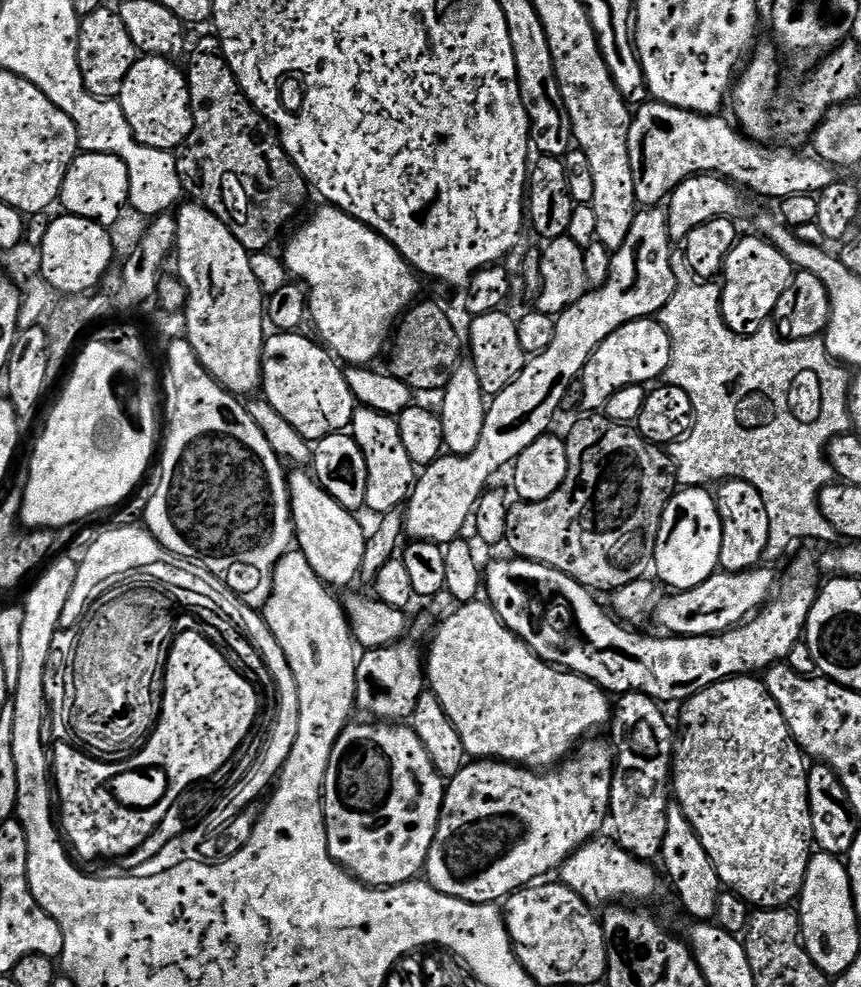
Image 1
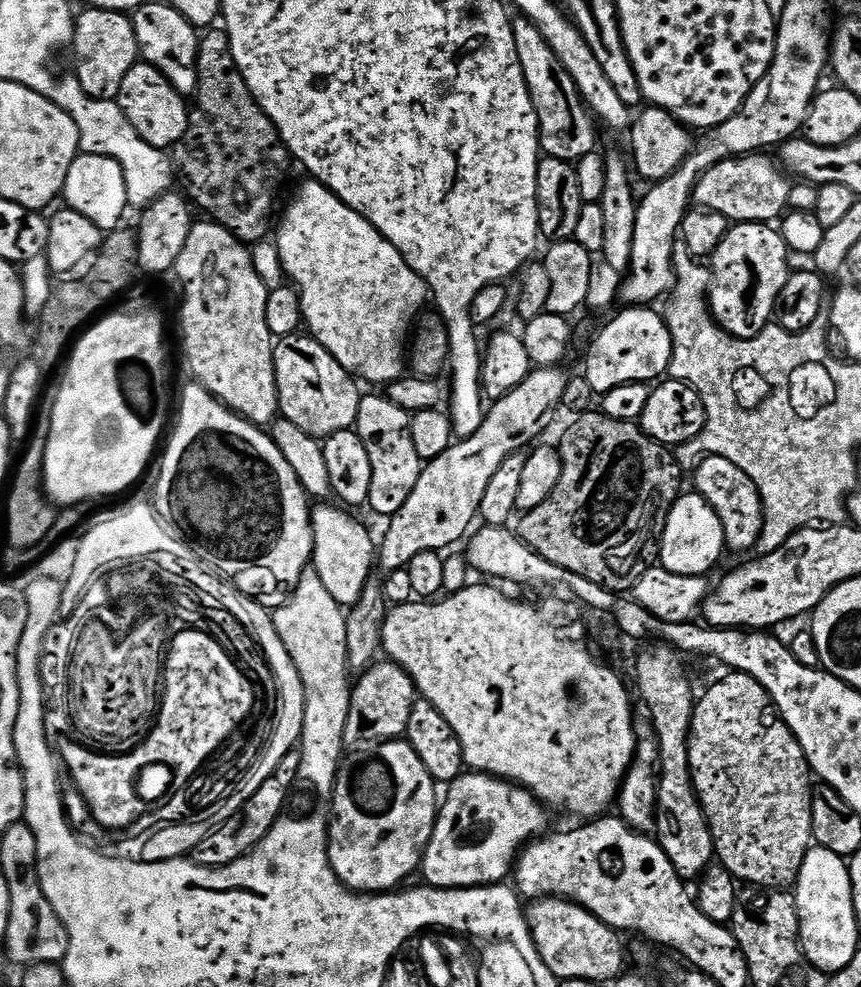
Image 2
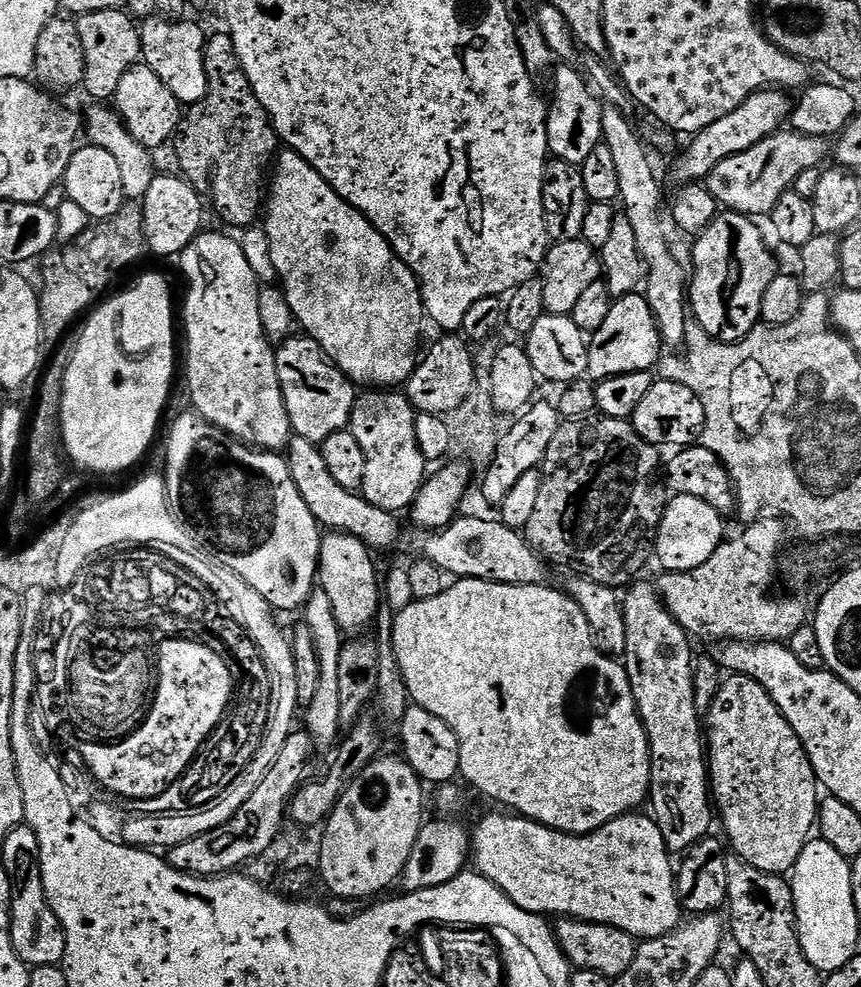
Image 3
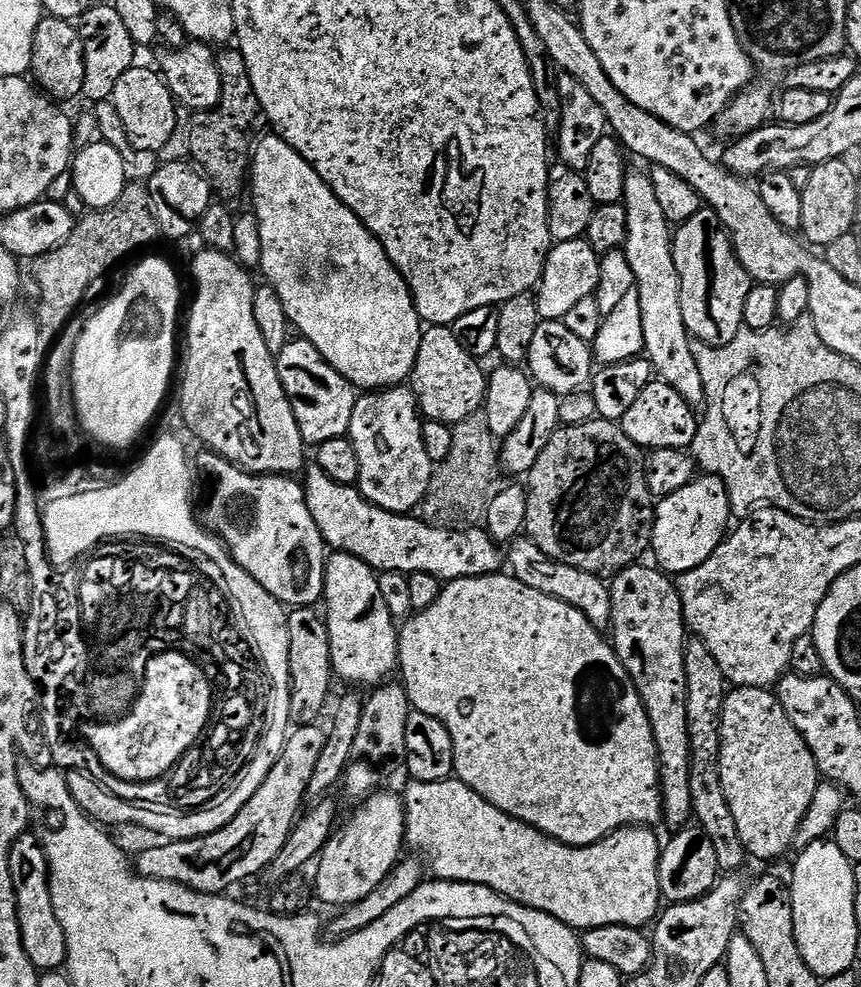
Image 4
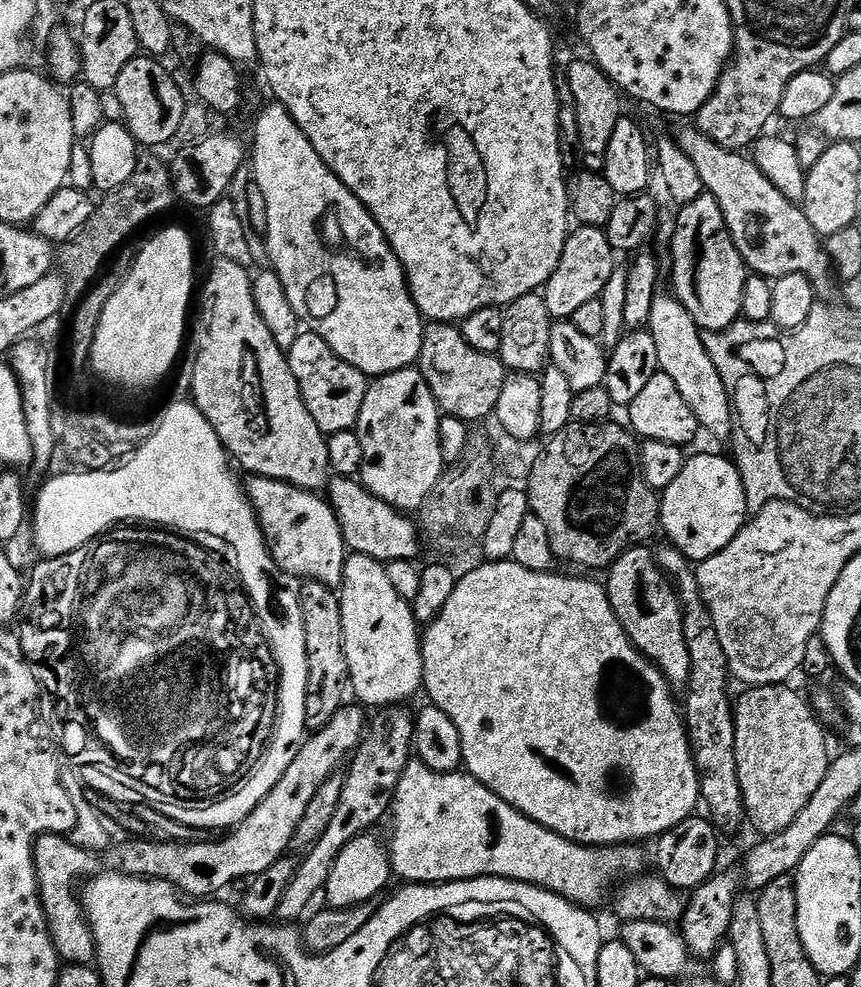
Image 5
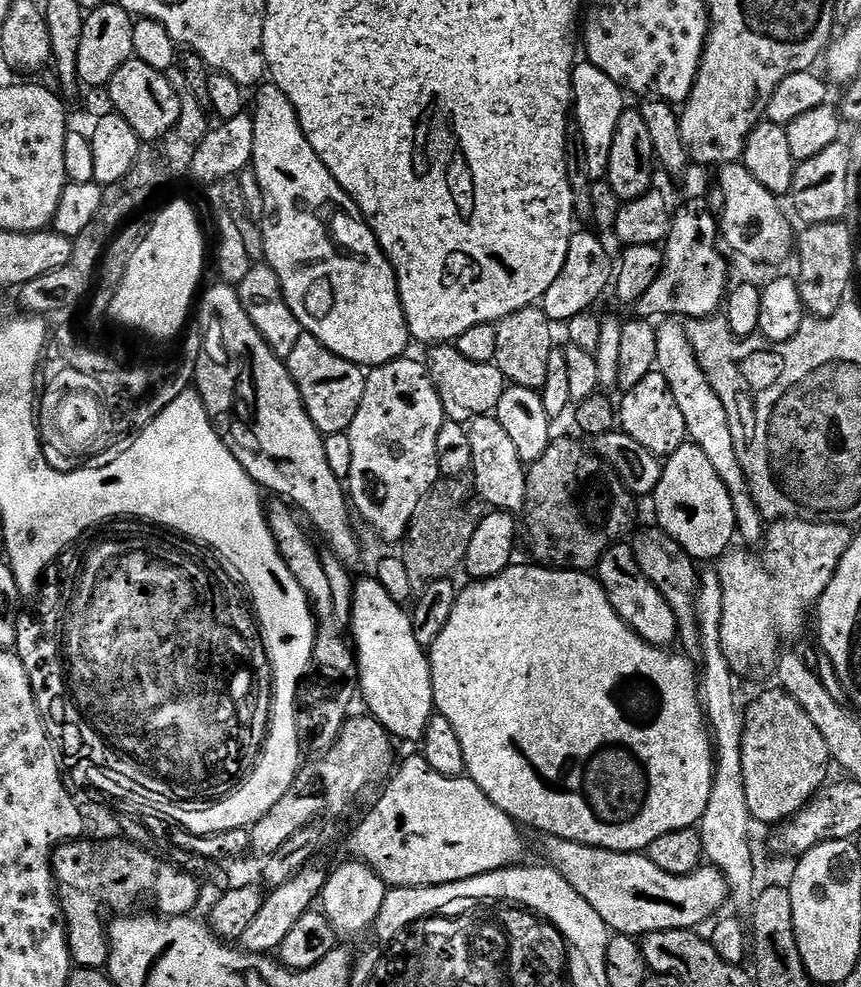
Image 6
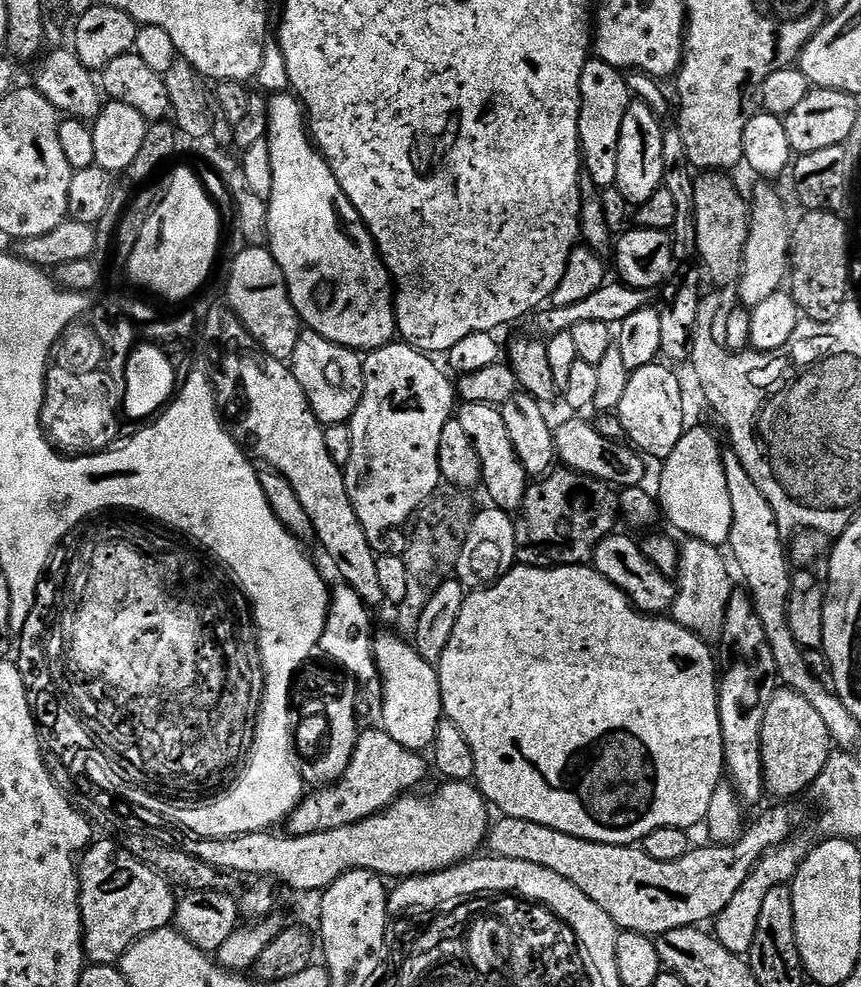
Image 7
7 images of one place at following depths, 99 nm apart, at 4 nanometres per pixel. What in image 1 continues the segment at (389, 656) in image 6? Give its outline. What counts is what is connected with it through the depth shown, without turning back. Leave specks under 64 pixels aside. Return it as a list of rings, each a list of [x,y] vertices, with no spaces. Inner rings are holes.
[[[304,470],[293,472],[296,473],[288,476],[288,498],[292,505],[294,540],[298,551],[304,555],[306,562],[310,562],[314,574],[318,574],[325,585],[336,589],[357,583],[362,554],[366,554],[366,528],[364,532],[363,526],[356,521],[357,517],[338,506],[338,502],[326,494],[315,476]]]

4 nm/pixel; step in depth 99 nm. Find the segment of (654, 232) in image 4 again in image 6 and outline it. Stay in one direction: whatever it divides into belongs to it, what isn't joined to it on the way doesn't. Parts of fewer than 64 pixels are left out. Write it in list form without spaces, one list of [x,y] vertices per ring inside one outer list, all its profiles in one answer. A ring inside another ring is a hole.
[[[668,318],[657,327],[656,368],[666,378],[670,390],[674,394],[674,400],[678,402],[678,410],[682,410],[682,418],[686,418],[688,440],[701,448],[706,454],[706,458],[710,458],[714,470],[718,470],[718,478],[722,478],[722,482],[730,494],[739,539],[744,539],[748,543],[745,545],[748,546],[759,545],[766,536],[766,517],[760,513],[756,499],[752,497],[752,488],[748,485],[748,479],[738,460],[728,411],[722,398],[718,394],[714,394],[714,386],[710,386],[710,382],[694,354],[694,346],[690,344],[687,327],[683,323],[679,323],[681,323],[679,319]]]

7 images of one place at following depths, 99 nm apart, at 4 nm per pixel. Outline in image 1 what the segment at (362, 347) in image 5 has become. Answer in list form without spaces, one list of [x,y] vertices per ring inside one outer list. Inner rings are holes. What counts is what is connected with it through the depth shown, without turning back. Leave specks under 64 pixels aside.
[[[323,207],[309,218],[308,224],[302,225],[293,234],[292,241],[282,251],[283,263],[288,272],[306,289],[308,314],[311,323],[316,323],[315,335],[323,341],[328,351],[345,365],[368,366],[376,362],[372,360],[379,358],[383,348],[383,352],[385,351],[398,321],[417,299],[418,276],[403,254],[373,228],[367,228],[341,208]]]

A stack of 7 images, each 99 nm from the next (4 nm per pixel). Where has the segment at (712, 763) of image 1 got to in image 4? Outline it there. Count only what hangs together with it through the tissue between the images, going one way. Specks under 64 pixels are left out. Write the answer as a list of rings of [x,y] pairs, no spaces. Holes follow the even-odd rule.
[[[733,687],[725,702],[721,781],[747,855],[772,860],[793,847],[822,773],[800,725],[775,691]]]

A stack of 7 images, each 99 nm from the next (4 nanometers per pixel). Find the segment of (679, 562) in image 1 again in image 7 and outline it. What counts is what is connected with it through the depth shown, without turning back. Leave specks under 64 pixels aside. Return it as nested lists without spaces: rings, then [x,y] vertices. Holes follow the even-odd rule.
[[[689,427],[678,446],[663,461],[658,503],[663,515],[685,537],[717,546],[727,545],[730,534],[730,490],[726,490],[726,470],[722,447],[708,428]]]

